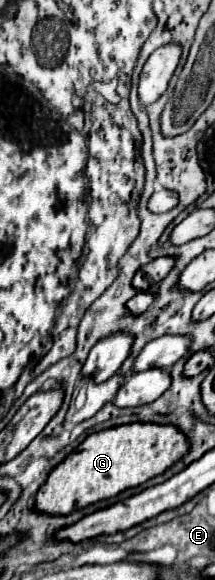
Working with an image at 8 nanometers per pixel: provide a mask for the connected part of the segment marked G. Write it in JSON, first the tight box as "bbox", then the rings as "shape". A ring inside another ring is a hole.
{"bbox":[35,424,189,516],"shape":[[[123,424],[87,436],[79,448],[55,466],[45,484],[37,490],[35,508],[51,516],[67,516],[105,498],[113,498],[127,488],[135,488],[175,464],[189,450],[189,440],[175,426]]]}

